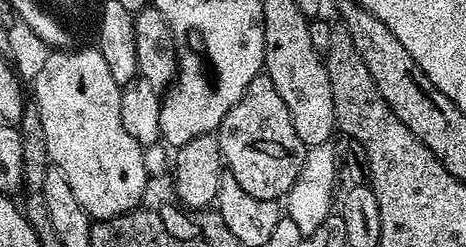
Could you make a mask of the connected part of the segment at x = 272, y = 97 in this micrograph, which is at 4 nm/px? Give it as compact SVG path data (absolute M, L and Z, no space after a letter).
M263 71L250 79L246 91L242 91L242 99L238 99L238 103L234 103L230 111L226 111L218 130L218 140L227 172L232 173L238 187L242 187L246 195L254 195L254 199L280 201L288 194L290 187L294 187L304 166L306 147L302 139L298 139L298 131L294 131L292 116L286 103L282 103L282 95L278 95L274 83Z

